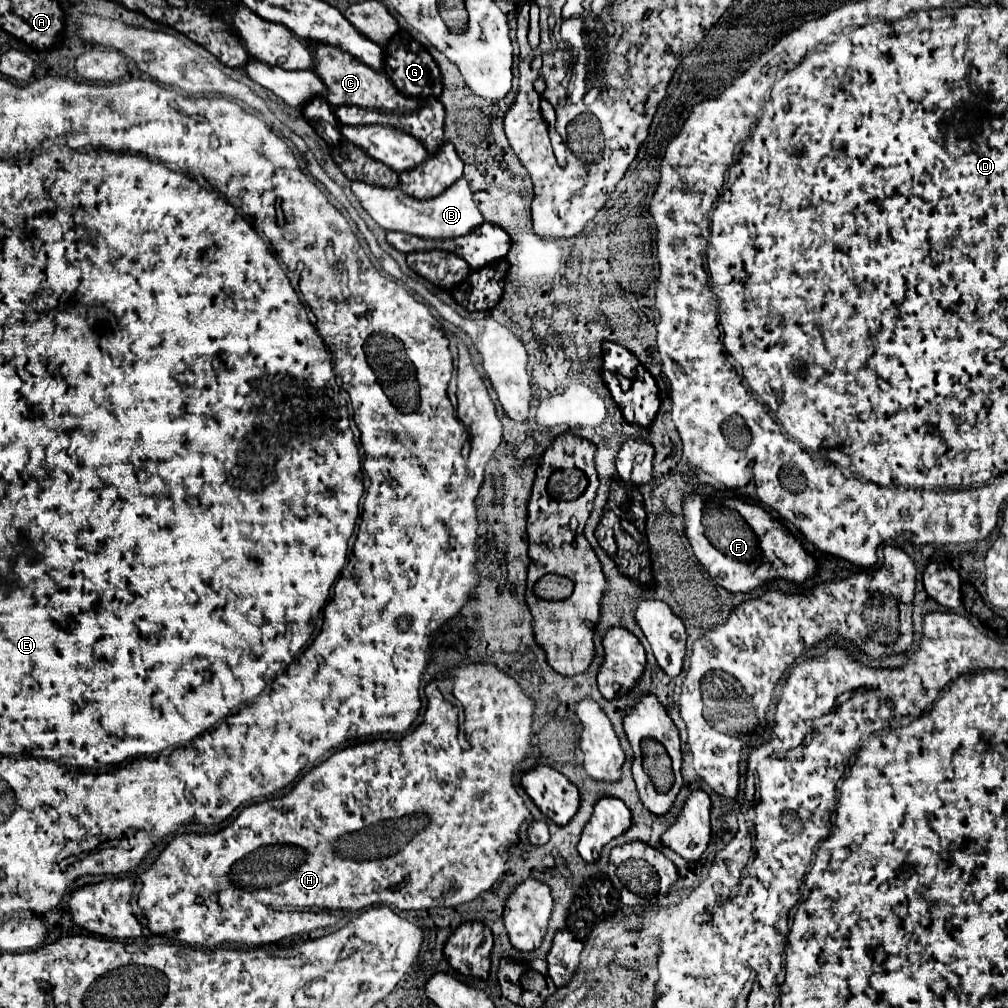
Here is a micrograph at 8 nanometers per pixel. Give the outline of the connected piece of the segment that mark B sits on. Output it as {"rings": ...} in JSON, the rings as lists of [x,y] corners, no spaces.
{"rings":[[[460,178],[440,196],[430,200],[416,200],[412,196],[406,196],[400,188],[378,188],[374,184],[366,184],[360,180],[352,182],[352,192],[358,196],[360,204],[374,218],[374,222],[382,226],[386,232],[404,232],[420,238],[446,240],[446,238],[466,236],[468,232],[472,232],[484,222],[464,178]]]}

